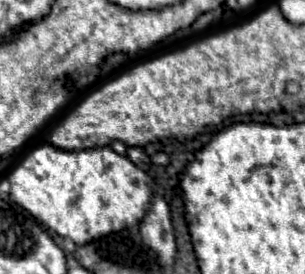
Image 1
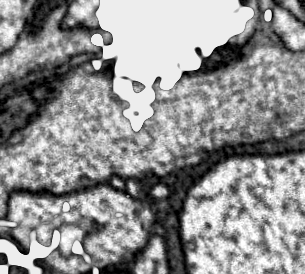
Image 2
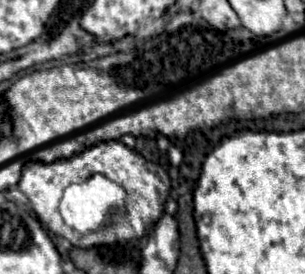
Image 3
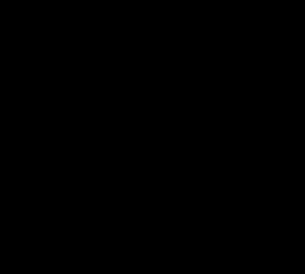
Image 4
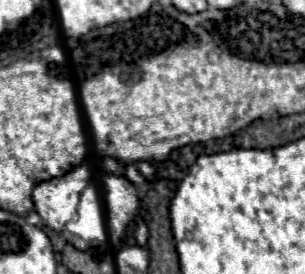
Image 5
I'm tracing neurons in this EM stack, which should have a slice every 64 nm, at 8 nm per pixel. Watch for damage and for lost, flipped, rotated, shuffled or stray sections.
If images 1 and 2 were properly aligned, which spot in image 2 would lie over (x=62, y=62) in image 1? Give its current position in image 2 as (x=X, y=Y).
(x=32, y=73)

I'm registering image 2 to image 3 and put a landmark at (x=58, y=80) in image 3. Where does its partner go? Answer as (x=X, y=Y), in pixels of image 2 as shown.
(x=34, y=91)

